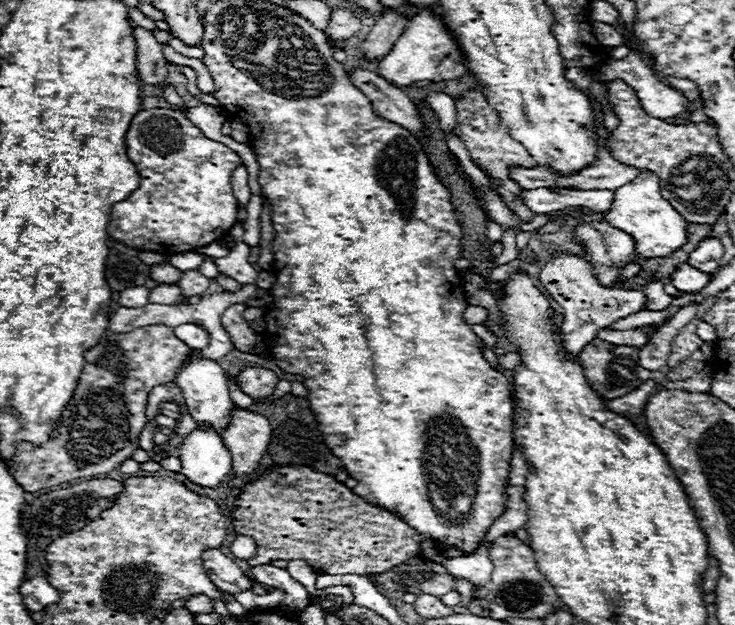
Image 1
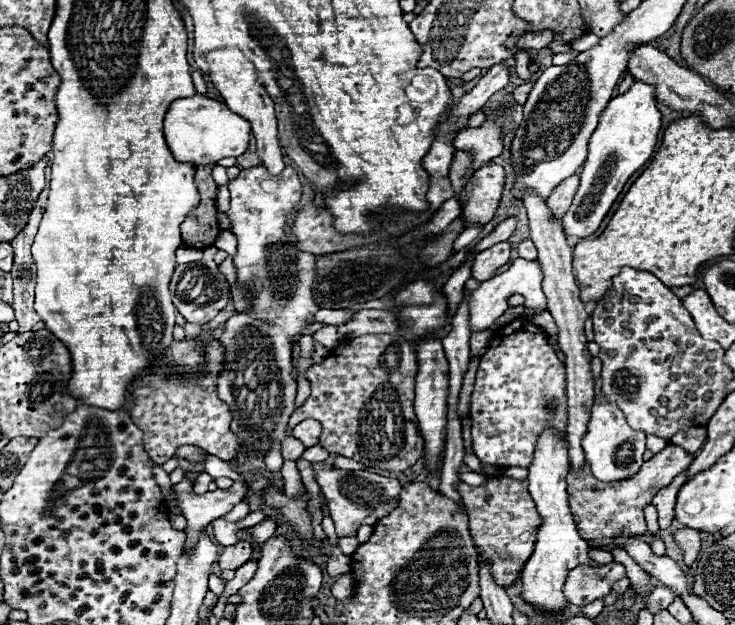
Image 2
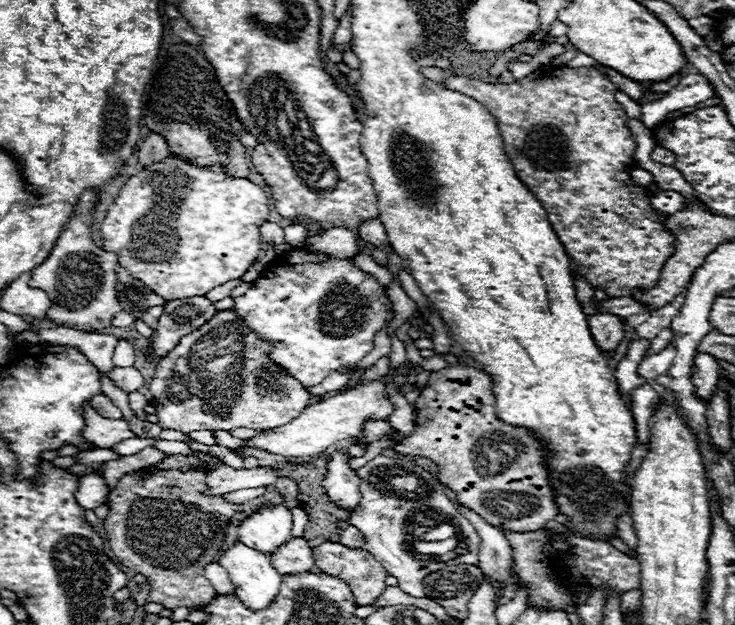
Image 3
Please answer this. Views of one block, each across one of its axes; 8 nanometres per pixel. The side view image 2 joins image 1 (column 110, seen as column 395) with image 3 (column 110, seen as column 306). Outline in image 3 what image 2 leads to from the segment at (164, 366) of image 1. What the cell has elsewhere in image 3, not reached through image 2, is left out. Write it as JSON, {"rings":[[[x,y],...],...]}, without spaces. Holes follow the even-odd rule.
{"rings":[[[132,366],[130,368],[112,368],[108,372],[108,376],[124,392],[130,392],[130,390],[134,392],[134,390],[138,390],[142,386],[142,374]],[[104,394],[94,396],[94,398],[92,398],[92,406],[94,406],[94,410],[96,410],[100,416],[104,416],[104,418],[122,418],[120,408],[114,406],[114,402],[112,402],[108,396],[104,396]]]}

